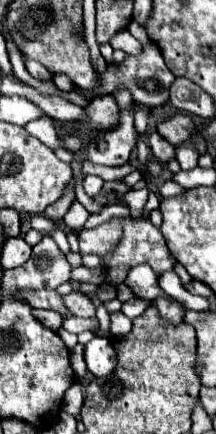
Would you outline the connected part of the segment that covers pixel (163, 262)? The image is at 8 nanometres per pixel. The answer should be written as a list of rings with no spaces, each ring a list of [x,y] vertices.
[[[125,218],[123,238],[113,250],[111,258],[103,260],[105,268],[113,268],[119,264],[149,264],[157,274],[175,268],[175,260],[169,254],[165,238],[159,228],[155,228],[147,218],[131,220]]]

